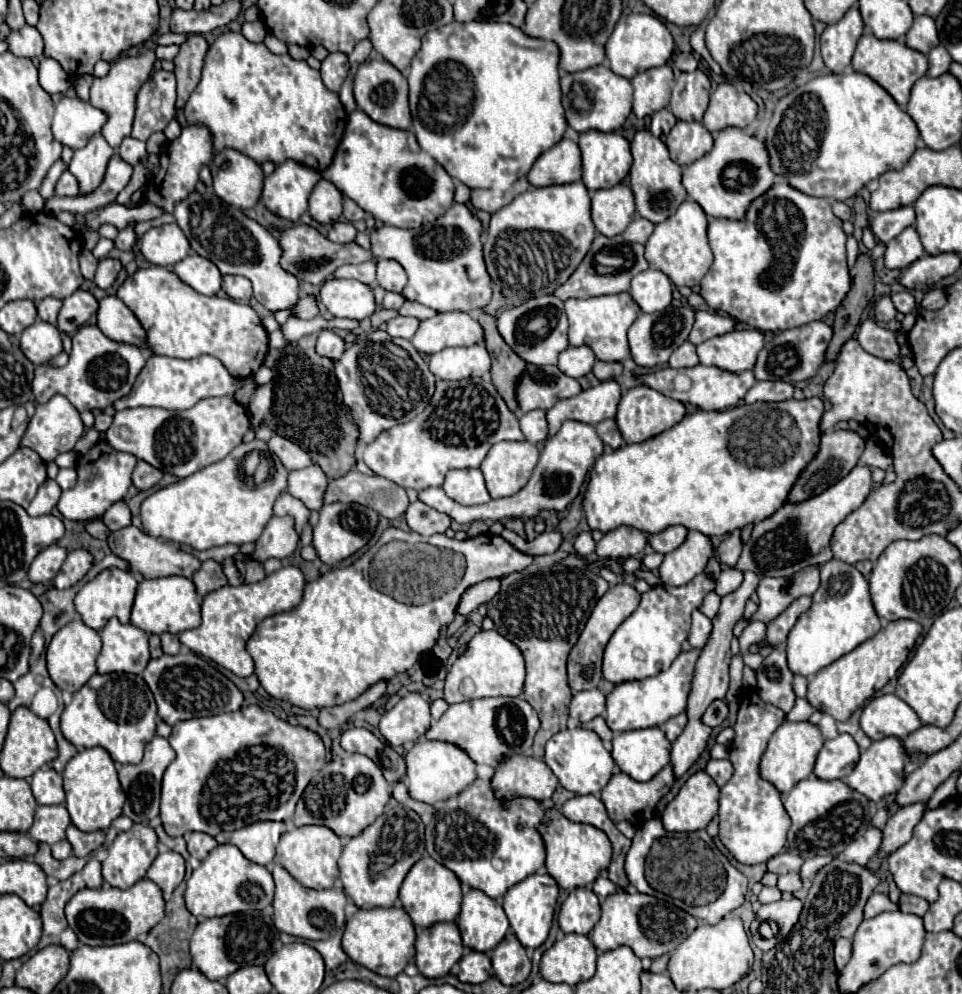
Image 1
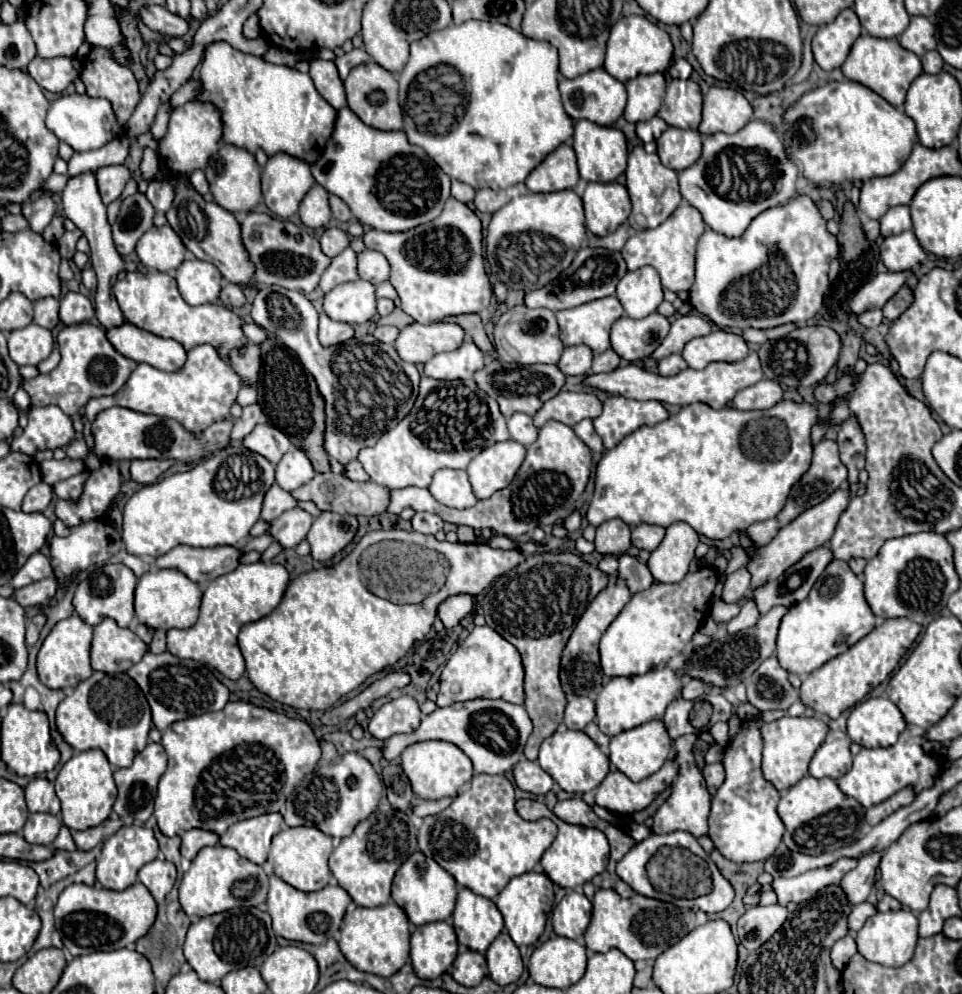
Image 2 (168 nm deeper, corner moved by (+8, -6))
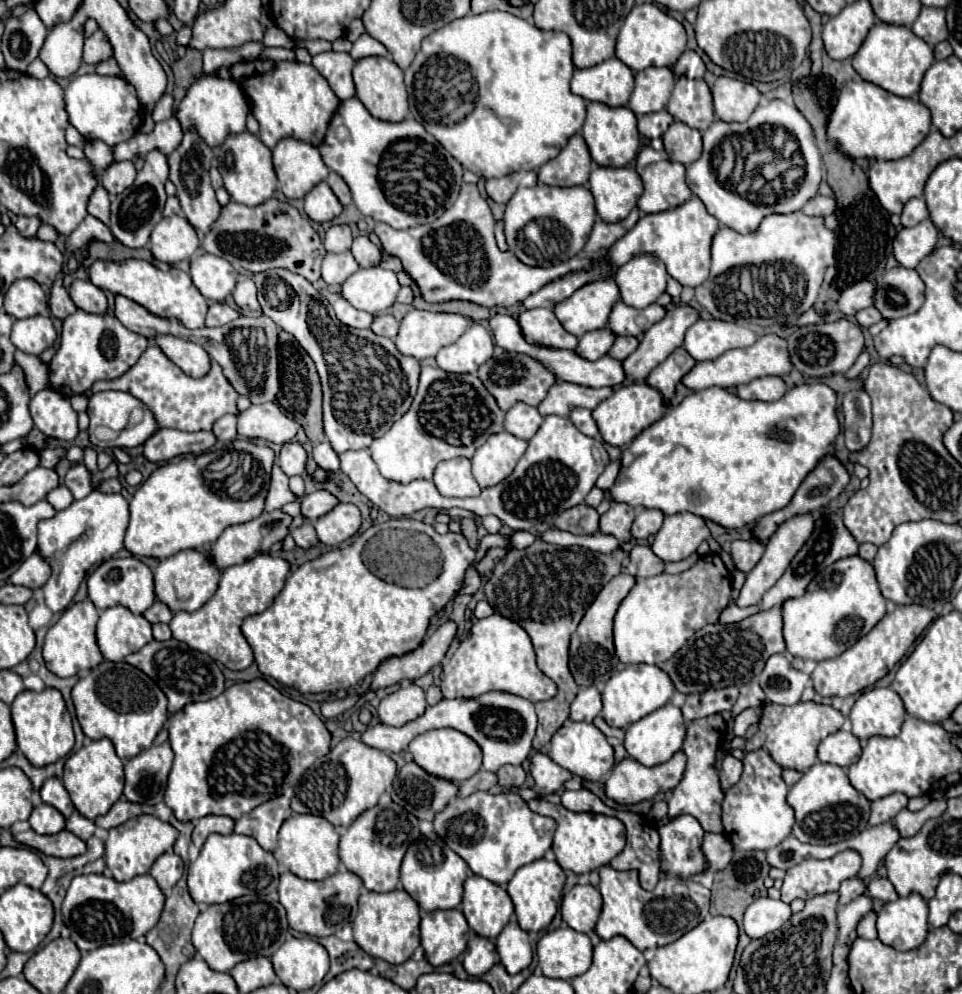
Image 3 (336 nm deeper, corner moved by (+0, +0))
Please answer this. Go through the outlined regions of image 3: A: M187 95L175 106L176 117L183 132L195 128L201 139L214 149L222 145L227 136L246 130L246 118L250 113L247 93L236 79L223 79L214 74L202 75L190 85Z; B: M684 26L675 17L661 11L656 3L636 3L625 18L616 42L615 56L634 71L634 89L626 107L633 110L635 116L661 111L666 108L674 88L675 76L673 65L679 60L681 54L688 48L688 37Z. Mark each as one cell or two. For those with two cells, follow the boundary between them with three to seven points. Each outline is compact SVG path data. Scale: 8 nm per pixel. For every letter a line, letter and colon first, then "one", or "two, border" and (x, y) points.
A: one
B: two, border (671, 68), (651, 65), (634, 72)

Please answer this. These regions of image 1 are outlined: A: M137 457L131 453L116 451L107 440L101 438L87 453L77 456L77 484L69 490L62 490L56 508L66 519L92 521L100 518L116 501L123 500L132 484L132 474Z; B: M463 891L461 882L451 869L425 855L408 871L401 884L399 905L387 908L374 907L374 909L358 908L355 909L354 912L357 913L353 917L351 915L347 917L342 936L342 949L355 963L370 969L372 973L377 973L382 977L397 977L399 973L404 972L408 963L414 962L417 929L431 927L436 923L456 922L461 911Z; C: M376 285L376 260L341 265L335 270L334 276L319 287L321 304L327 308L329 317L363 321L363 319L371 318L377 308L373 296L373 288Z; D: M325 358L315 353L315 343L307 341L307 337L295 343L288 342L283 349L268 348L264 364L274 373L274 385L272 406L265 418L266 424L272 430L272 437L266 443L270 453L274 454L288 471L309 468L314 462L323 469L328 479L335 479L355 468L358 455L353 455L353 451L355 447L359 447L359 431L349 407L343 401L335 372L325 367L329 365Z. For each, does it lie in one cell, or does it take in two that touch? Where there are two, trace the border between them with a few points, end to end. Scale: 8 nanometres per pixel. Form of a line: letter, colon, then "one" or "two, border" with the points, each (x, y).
A: one
B: two, border (399, 905), (402, 906), (417, 928)
C: two, border (333, 277), (356, 278), (365, 282), (372, 289)
D: two, border (272, 432), (276, 431), (298, 444), (312, 461)

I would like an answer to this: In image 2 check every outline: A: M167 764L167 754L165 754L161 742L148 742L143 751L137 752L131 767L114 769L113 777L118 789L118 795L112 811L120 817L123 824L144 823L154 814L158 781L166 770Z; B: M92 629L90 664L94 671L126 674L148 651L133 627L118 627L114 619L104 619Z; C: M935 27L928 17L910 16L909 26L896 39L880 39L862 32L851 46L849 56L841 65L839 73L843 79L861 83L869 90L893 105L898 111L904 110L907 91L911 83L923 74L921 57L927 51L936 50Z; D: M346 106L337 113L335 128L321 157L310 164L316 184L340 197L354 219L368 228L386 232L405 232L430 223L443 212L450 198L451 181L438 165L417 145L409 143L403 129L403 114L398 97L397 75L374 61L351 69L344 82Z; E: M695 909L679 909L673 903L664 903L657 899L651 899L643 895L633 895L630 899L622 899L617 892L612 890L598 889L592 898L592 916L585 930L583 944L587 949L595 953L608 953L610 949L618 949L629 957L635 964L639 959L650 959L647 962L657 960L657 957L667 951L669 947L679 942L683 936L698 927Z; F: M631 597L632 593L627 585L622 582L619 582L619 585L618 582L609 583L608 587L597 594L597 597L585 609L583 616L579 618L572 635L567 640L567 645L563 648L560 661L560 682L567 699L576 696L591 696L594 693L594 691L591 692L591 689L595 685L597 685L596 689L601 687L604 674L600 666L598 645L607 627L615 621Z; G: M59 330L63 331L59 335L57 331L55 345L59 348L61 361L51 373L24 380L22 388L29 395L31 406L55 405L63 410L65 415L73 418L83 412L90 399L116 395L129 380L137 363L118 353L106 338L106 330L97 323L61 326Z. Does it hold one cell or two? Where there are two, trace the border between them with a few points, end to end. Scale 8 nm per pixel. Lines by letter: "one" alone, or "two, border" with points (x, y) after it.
A: one
B: one
C: two, border (898, 38), (898, 42), (904, 48), (911, 50), (920, 57)
D: two, border (346, 106), (363, 122), (374, 128), (380, 130), (402, 130)
E: one
F: one
G: one

